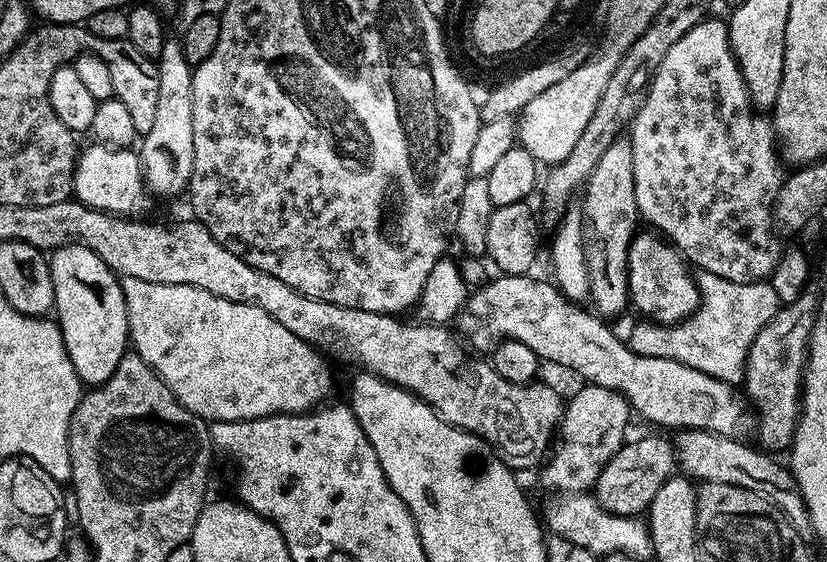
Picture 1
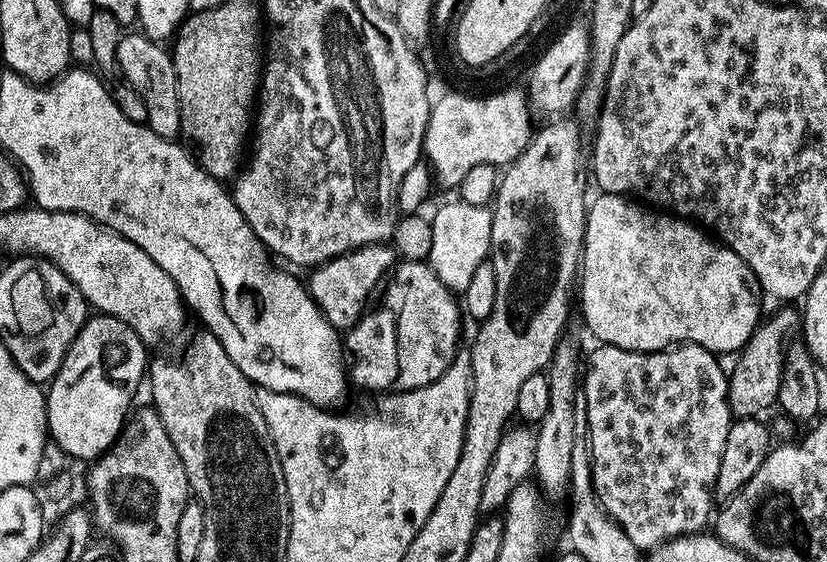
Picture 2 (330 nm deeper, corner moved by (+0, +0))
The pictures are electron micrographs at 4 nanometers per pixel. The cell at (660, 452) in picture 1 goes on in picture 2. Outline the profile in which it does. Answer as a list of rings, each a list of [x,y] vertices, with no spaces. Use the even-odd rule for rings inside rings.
[[[780,306],[772,317],[761,319],[754,334],[741,348],[734,372],[728,377],[727,402],[733,419],[748,420],[761,417],[770,406],[776,404],[779,383],[784,364],[784,349],[792,331],[799,329],[802,316],[795,307]],[[789,335],[789,336],[788,336]],[[786,336],[788,336],[786,338]]]

